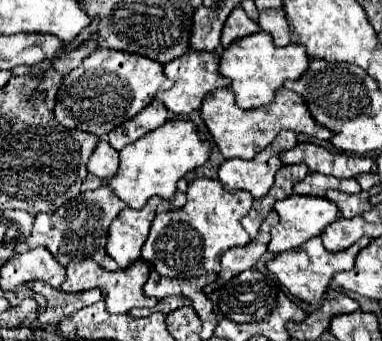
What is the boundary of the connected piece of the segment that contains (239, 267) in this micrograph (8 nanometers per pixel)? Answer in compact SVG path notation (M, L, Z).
M272 210L266 220L262 222L260 226L260 232L258 236L242 246L242 248L232 248L232 250L226 250L220 258L220 264L222 264L222 270L218 274L218 284L224 284L228 282L230 278L238 276L240 272L248 270L248 268L254 268L254 264L260 260L260 256L266 252L266 244L270 240L270 228L278 224L278 214Z

